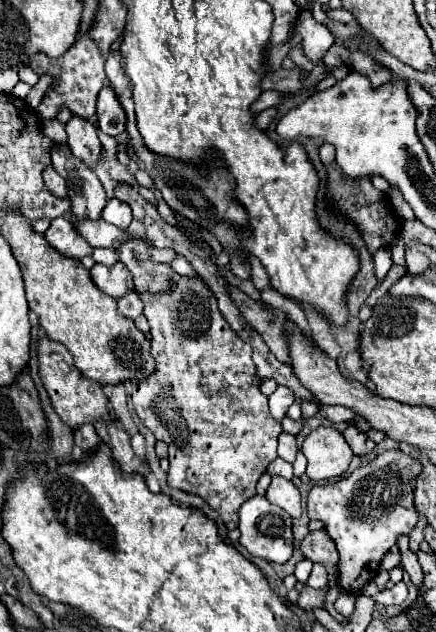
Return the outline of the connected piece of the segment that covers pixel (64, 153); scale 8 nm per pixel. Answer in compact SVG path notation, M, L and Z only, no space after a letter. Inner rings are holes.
M56 145L52 151L52 165L64 177L72 215L76 219L100 219L106 207L106 193L98 177L76 157L66 145Z

